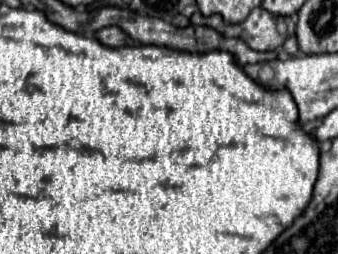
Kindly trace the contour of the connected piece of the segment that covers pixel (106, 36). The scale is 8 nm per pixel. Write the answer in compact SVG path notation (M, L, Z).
M108 26L108 28L102 28L94 34L104 46L110 46L110 48L116 48L116 46L124 46L128 44L128 34L122 32L118 26Z

